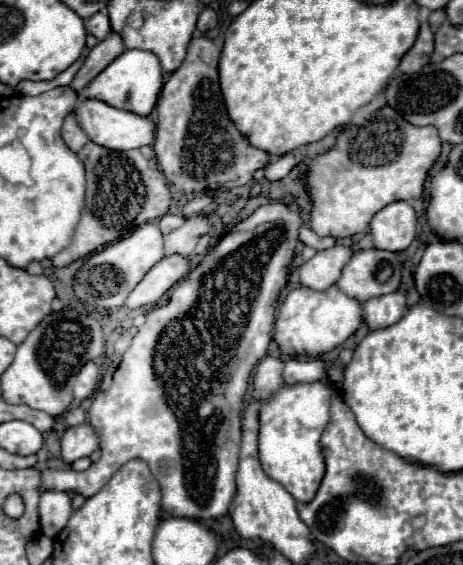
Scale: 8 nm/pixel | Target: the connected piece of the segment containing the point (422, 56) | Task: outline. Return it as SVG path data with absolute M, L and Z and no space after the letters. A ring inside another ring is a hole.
M421 23L419 37L417 37L415 45L401 59L399 71L407 73L407 75L413 75L413 73L421 71L429 63L431 55L433 55L433 31L431 31L429 23Z

